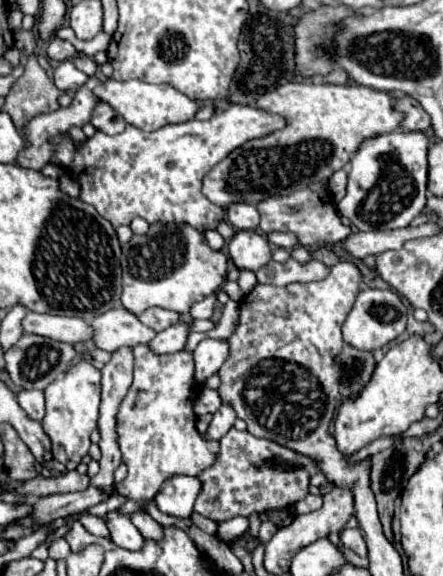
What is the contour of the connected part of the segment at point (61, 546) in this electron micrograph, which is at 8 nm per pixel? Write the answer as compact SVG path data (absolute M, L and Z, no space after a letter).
M61 537L61 539L55 539L55 541L51 541L51 545L49 545L49 555L51 555L51 559L67 559L69 555L71 555L71 549L69 549L69 543Z

